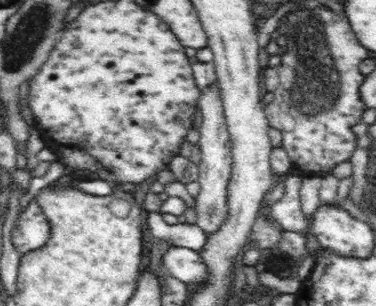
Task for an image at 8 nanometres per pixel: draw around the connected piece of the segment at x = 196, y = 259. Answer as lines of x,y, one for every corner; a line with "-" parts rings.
171,247
163,255
163,265
169,275
185,283
188,288
199,286
209,279
209,270
201,254
189,248

